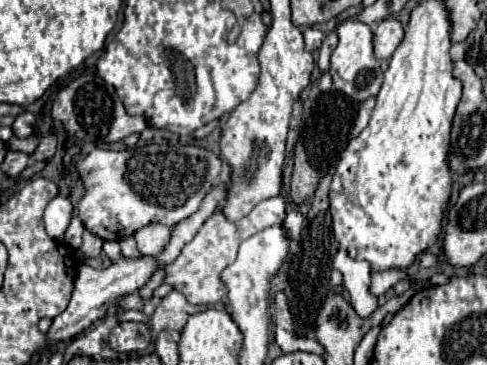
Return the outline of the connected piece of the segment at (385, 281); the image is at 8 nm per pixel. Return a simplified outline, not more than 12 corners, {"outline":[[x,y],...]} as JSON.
{"outline":[[385,270],[371,276],[371,294],[389,292],[399,280],[409,280],[403,270]]}

